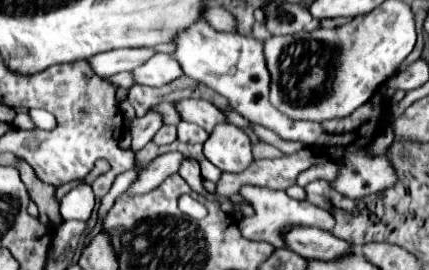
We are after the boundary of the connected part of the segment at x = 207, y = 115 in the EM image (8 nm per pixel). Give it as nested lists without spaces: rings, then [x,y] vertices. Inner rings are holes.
[[[185,98],[185,100],[177,102],[177,110],[181,112],[181,118],[185,122],[199,124],[207,132],[213,132],[213,128],[217,124],[223,124],[223,122],[227,124],[227,116],[219,108],[215,108],[211,102],[207,102],[207,100]]]

